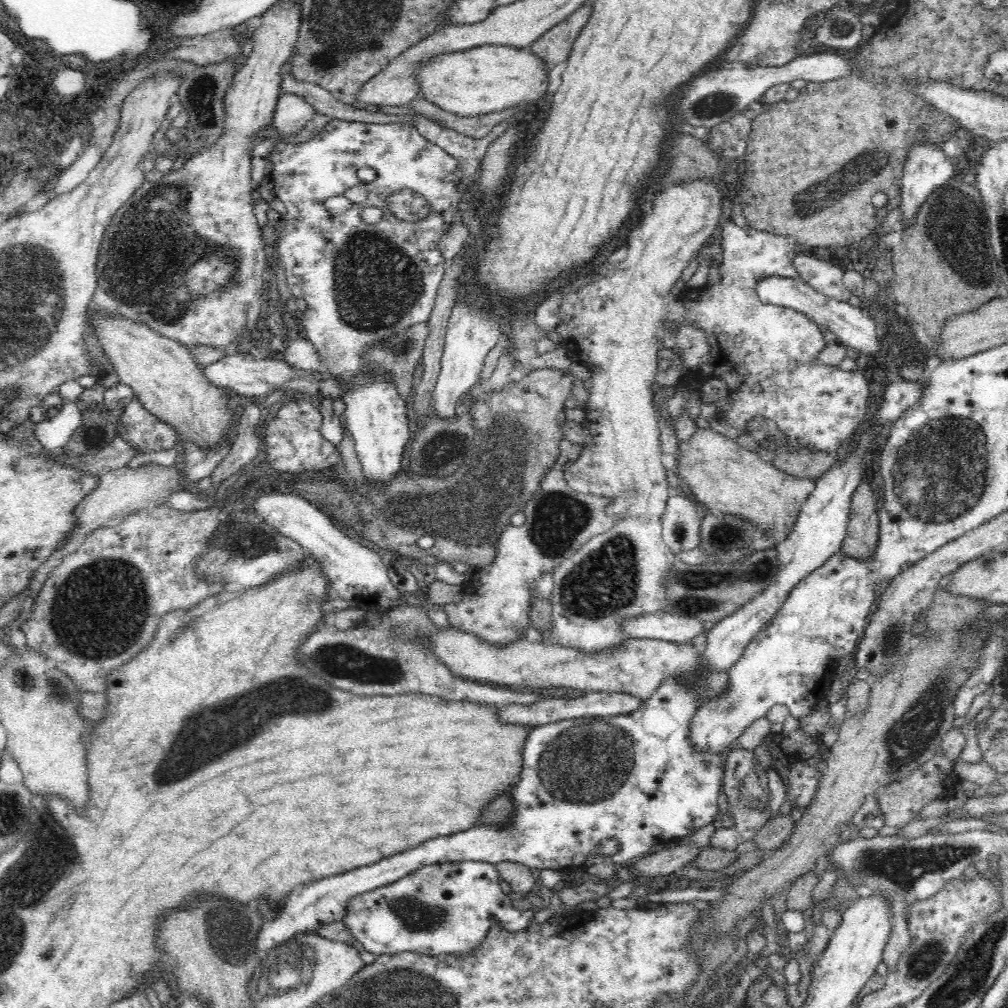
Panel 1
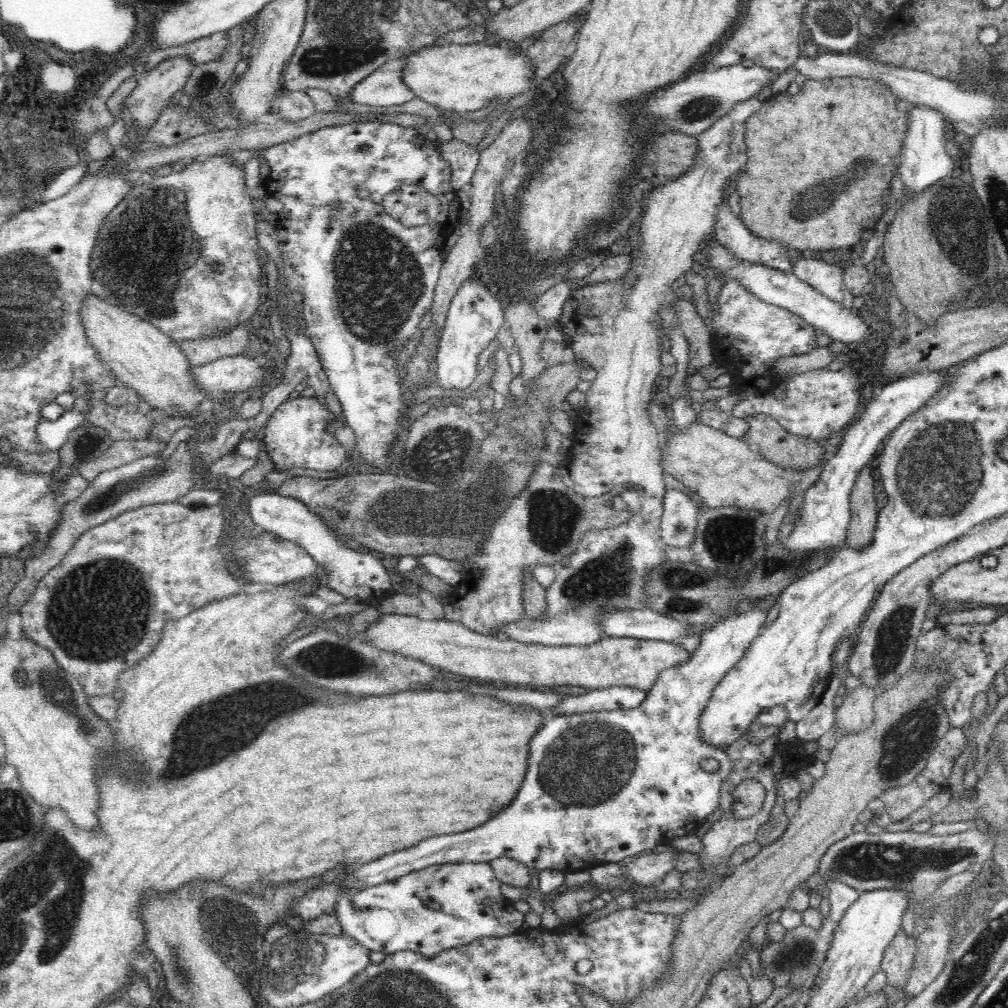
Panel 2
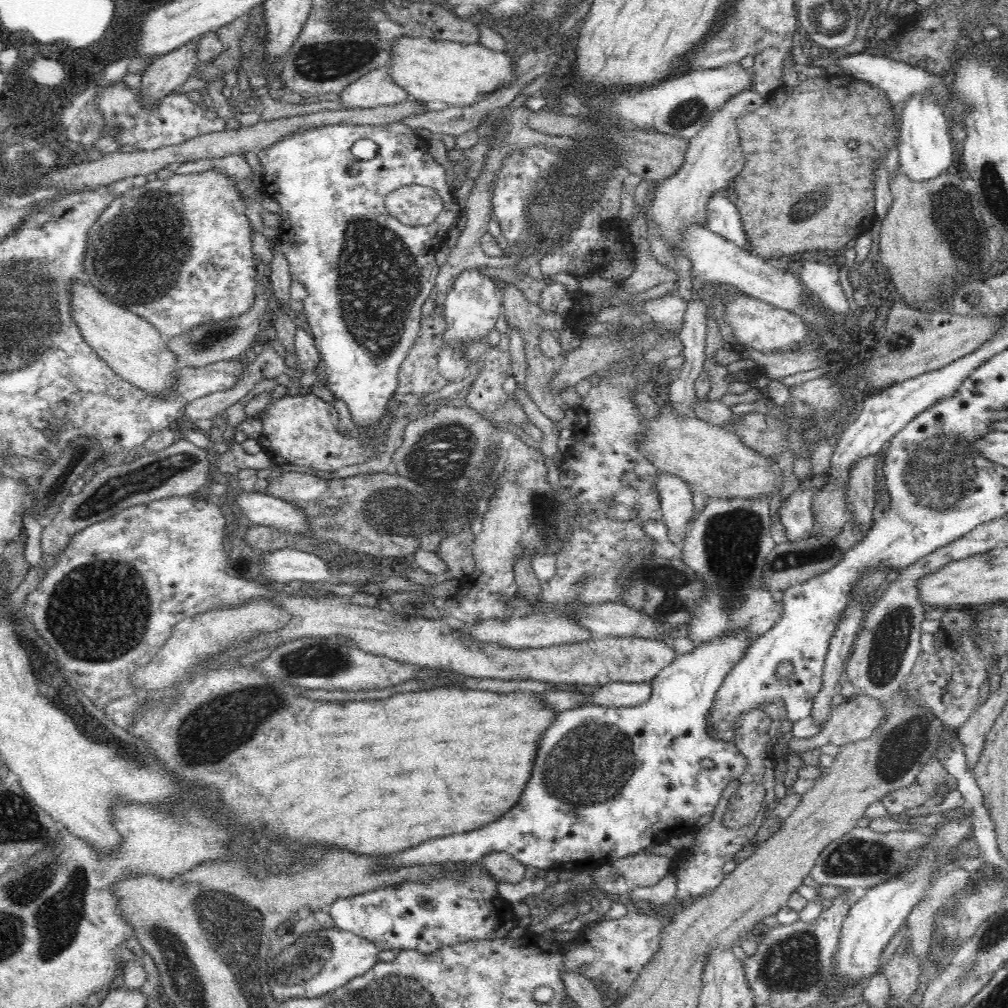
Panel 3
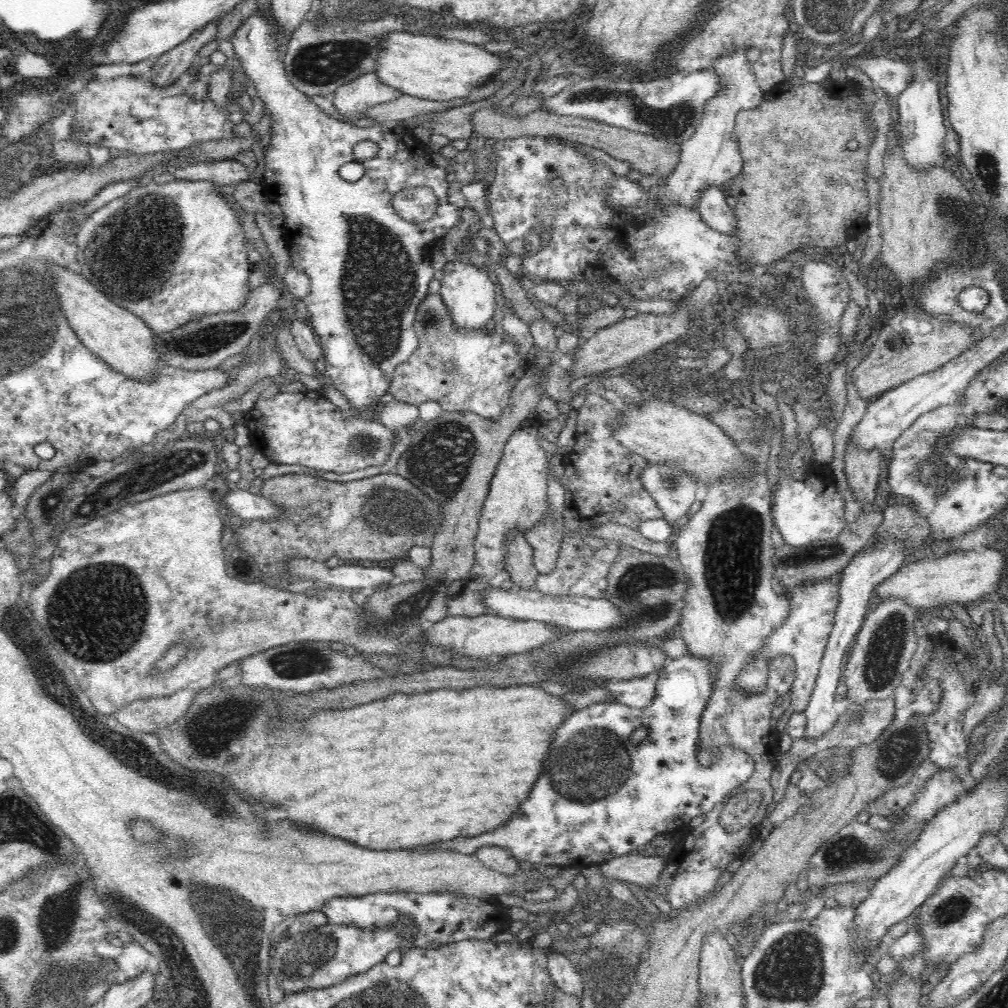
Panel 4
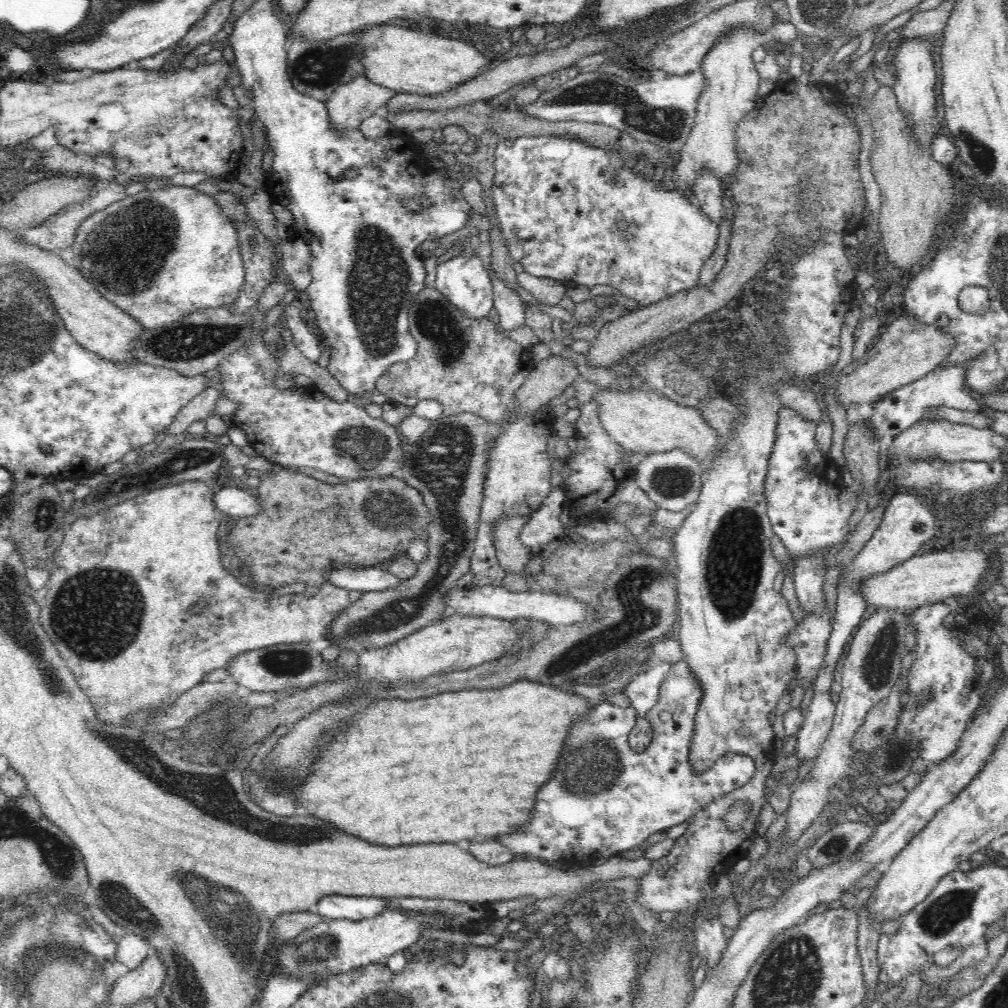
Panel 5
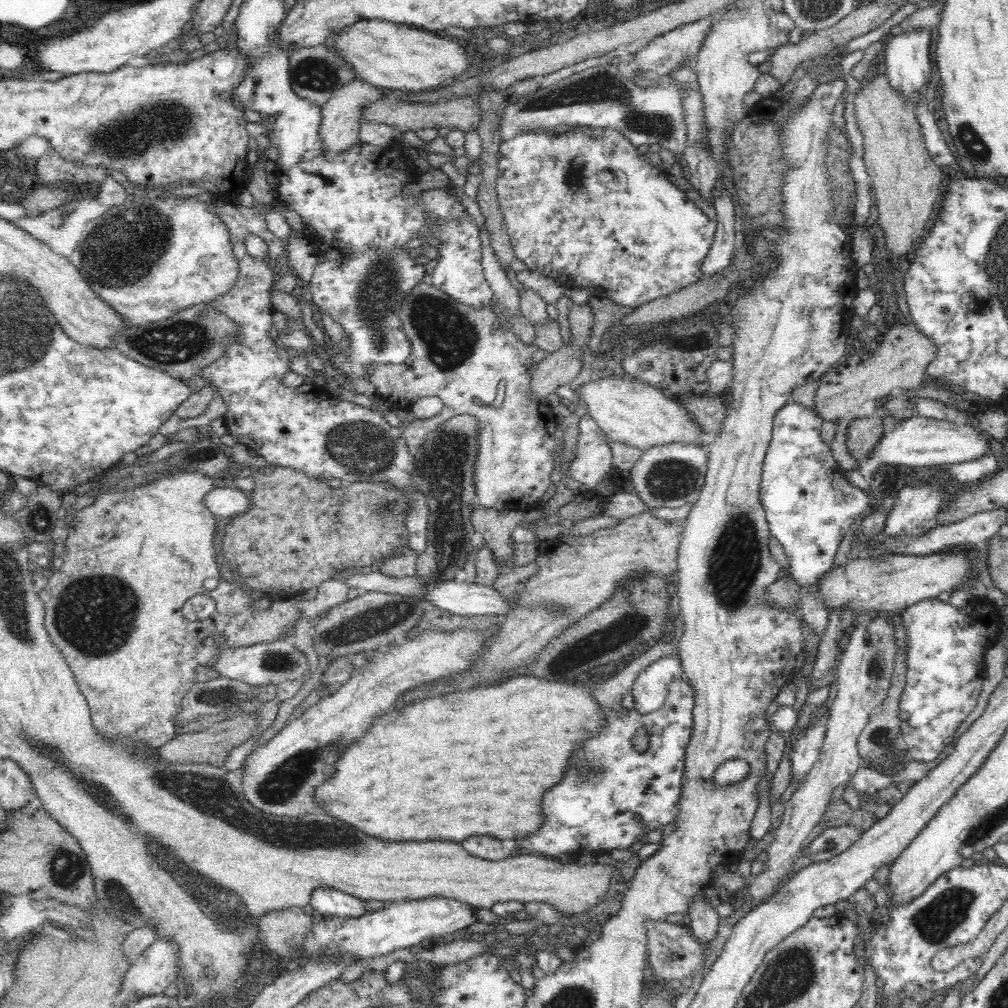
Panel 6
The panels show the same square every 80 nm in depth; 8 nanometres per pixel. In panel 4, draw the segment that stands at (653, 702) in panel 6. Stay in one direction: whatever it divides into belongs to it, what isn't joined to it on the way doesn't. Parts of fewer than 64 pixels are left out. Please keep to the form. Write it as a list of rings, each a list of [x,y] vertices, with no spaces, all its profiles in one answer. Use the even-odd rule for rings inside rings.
[[[652,672],[634,680],[608,681],[604,686],[618,704],[624,704],[630,709],[646,709],[656,697],[659,677],[659,672]]]

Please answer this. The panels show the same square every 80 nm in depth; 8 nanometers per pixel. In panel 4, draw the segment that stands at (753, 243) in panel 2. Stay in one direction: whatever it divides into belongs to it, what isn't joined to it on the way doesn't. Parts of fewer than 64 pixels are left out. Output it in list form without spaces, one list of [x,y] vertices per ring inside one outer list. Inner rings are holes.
[[[708,186],[702,190],[697,208],[709,228],[730,237],[736,236],[736,214],[734,208],[728,207],[723,188]]]

